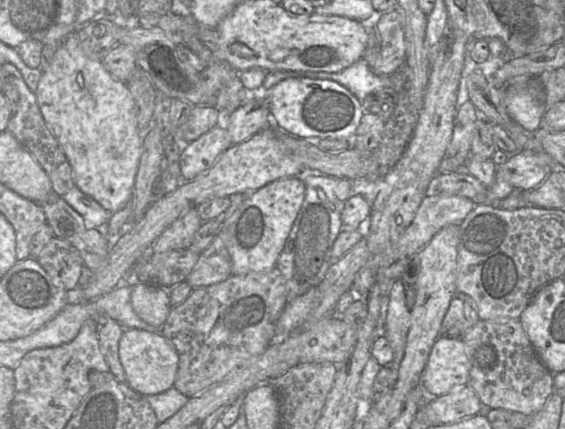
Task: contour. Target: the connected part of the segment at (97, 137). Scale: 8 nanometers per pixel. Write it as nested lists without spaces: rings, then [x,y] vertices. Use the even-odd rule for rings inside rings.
[[[76,30],[57,47],[49,67],[41,74],[35,95],[46,124],[71,166],[75,186],[106,211],[115,213],[131,200],[144,136],[138,127],[135,103],[126,82],[111,76],[101,61],[84,54]]]

